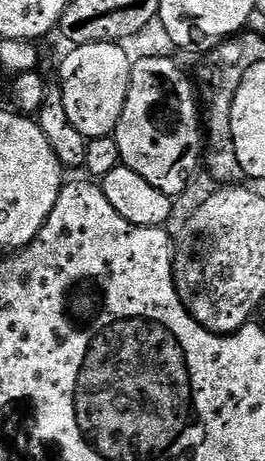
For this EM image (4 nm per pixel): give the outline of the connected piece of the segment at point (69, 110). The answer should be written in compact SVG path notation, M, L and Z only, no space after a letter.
M121 42L80 43L69 48L66 60L62 63L58 75L62 78L62 99L60 105L66 111L66 119L87 141L99 139L105 135L113 136L116 125L124 113L124 105L130 92L130 68L132 58Z

